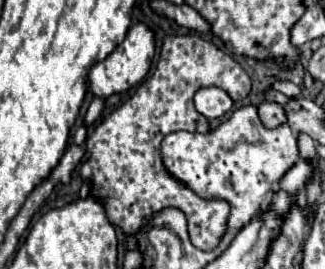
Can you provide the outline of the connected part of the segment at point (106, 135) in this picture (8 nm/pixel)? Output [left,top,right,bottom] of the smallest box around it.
[79,35,251,251]

